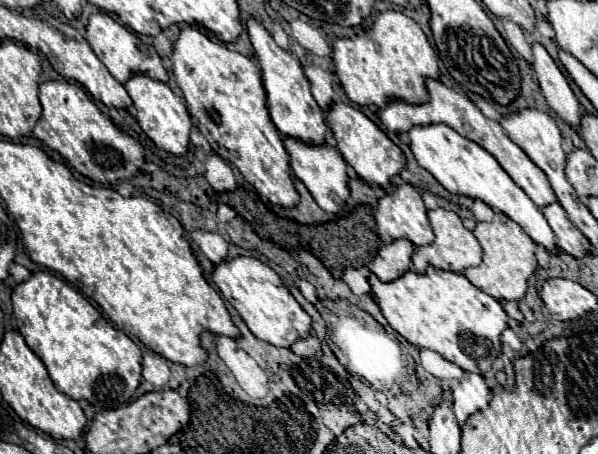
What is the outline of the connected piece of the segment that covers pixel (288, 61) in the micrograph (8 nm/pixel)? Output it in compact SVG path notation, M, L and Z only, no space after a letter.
M253 18L247 20L247 34L249 34L251 46L253 46L255 58L261 66L261 78L263 78L263 88L265 88L265 96L267 96L267 108L269 108L269 116L271 116L273 124L277 126L277 130L285 136L299 138L303 142L323 144L327 124L323 118L323 110L317 106L315 98L311 96L309 82L303 74L299 60L293 58L291 52L285 52L283 48L279 48L275 44L275 40L271 38L271 34Z

